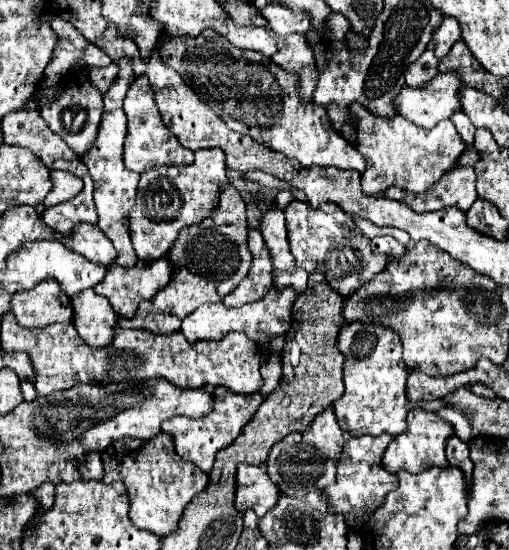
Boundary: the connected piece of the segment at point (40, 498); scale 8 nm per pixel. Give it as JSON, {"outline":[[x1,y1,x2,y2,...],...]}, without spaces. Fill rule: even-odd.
{"outline":[[47,482,47,484,41,484,41,488,31,492,31,494,37,496,37,502,41,504,39,510,49,510,53,506,53,490,55,490,55,486]]}

